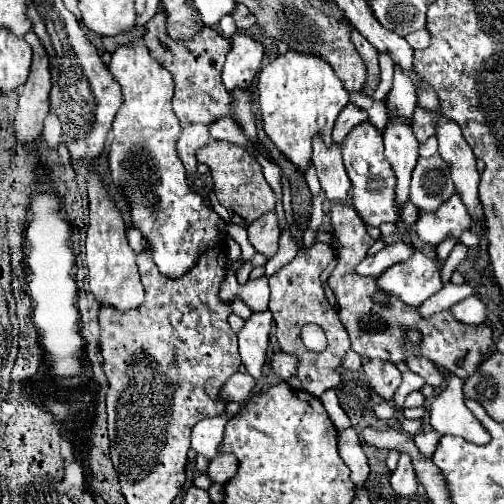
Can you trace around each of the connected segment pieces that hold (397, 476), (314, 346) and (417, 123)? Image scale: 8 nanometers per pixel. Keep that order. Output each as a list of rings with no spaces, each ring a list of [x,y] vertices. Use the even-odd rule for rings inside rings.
[[[401,454],[399,462],[397,462],[397,470],[391,474],[389,478],[391,488],[399,494],[399,496],[415,496],[417,494],[417,476],[415,470],[411,466],[411,456],[409,454]]]
[[[316,324],[305,325],[305,330],[301,332],[301,338],[307,348],[311,350],[323,350],[327,346],[326,336],[321,334],[321,328]]]
[[[415,108],[413,132],[415,132],[415,136],[417,136],[419,142],[427,140],[429,136],[435,136],[435,134],[433,134],[433,130],[435,130],[435,126],[433,126],[433,118],[435,118],[433,114],[429,114],[429,112],[421,110],[421,108]]]

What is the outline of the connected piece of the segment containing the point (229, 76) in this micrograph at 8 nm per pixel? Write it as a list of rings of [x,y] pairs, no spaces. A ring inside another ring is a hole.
[[[237,34],[231,42],[233,48],[227,54],[221,74],[227,92],[233,92],[235,88],[249,88],[253,76],[261,70],[263,60],[263,46],[257,40]]]

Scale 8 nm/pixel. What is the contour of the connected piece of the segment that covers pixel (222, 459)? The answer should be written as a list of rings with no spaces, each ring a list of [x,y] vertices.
[[[219,454],[209,460],[207,476],[211,484],[225,484],[237,472],[237,458],[233,454]]]

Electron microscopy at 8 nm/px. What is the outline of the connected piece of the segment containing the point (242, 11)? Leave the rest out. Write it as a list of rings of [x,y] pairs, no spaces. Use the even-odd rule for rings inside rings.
[[[238,4],[232,12],[232,17],[238,29],[249,29],[256,24],[255,17],[246,6]]]

